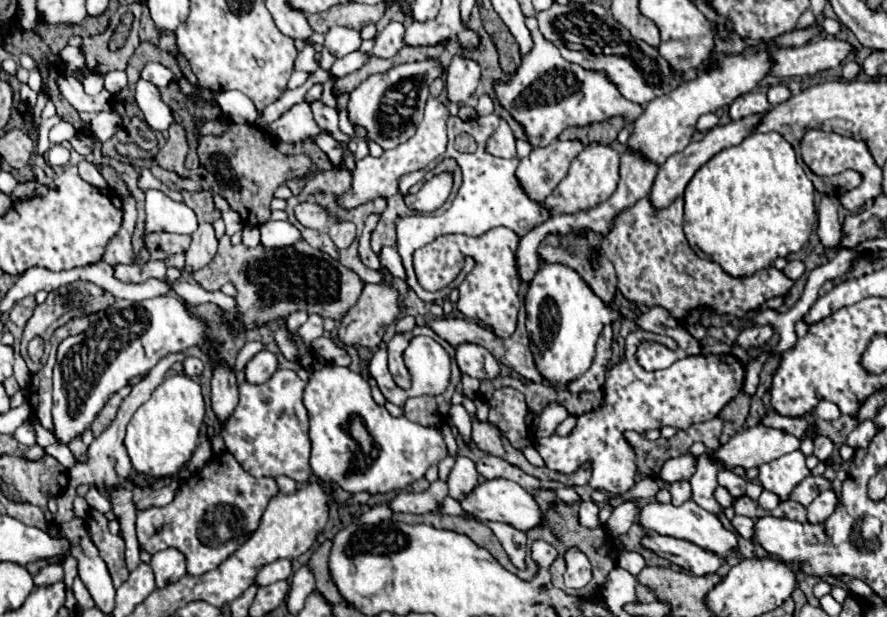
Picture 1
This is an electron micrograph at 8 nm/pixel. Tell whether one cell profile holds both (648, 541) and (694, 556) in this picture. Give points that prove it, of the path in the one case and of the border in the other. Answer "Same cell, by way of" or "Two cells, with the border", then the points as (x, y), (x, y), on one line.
Same cell, by way of (671, 546)

